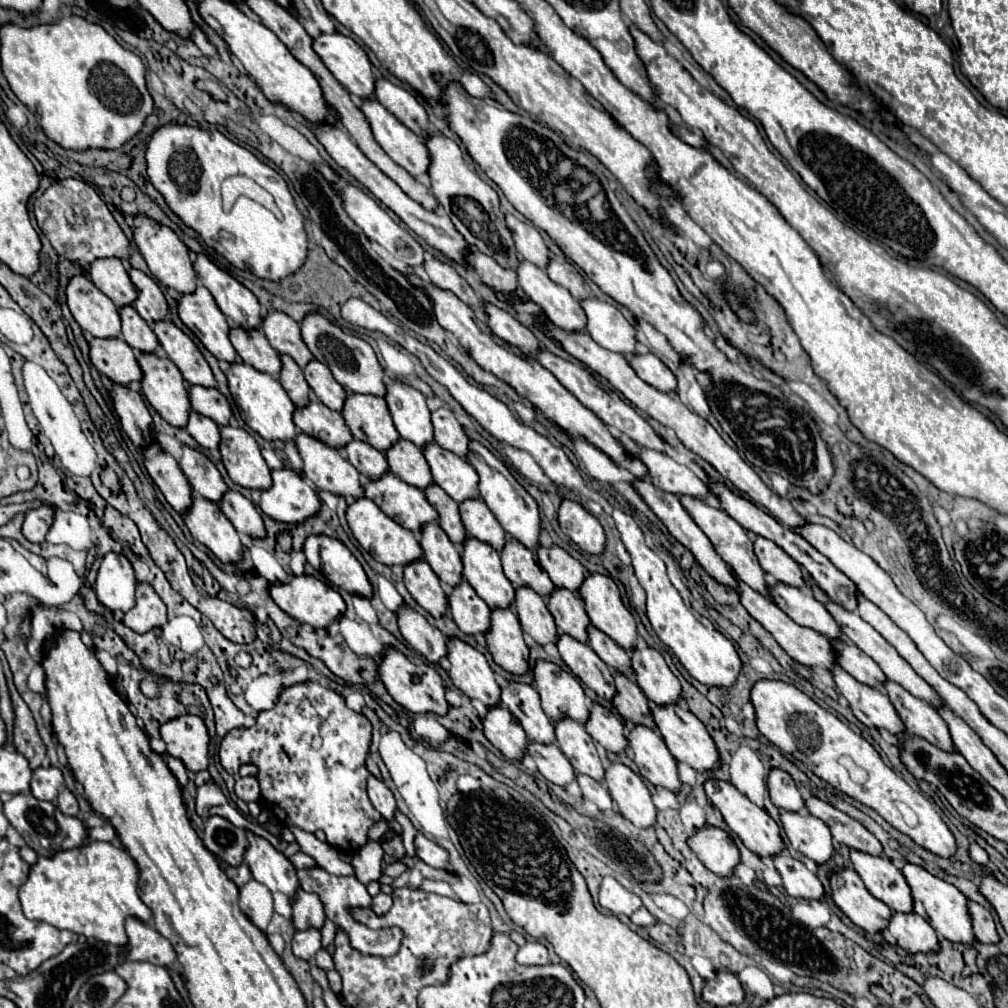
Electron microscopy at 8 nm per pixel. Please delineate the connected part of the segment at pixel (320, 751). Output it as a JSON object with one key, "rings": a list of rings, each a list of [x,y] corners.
{"rings":[[[295,683],[281,693],[273,709],[259,713],[253,729],[231,729],[221,741],[219,757],[221,765],[231,775],[237,775],[241,765],[255,765],[259,769],[257,779],[261,795],[265,797],[269,811],[283,825],[295,825],[309,833],[321,829],[327,837],[327,845],[341,853],[355,853],[367,843],[369,829],[381,819],[379,811],[367,797],[369,771],[365,767],[365,759],[369,755],[369,745],[371,723],[365,715],[351,711],[341,695],[319,683]]]}

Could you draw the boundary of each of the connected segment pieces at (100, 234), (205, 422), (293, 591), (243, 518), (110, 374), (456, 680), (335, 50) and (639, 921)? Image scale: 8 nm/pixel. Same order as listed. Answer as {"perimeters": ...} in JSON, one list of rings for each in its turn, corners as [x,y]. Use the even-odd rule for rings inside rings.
{"perimeters":[[[[63,179],[53,183],[41,197],[35,199],[33,211],[43,235],[49,239],[57,255],[79,267],[89,267],[95,259],[117,257],[121,261],[129,261],[131,257],[129,239],[123,229],[117,225],[95,189],[81,179]]],[[[191,411],[191,417],[189,417],[189,423],[185,427],[185,431],[205,449],[217,449],[219,447],[219,441],[221,441],[221,435],[219,435],[219,427],[209,419],[209,417],[203,417],[195,411]]],[[[301,575],[301,577],[293,577],[291,583],[287,585],[271,585],[271,597],[273,601],[287,613],[291,615],[295,621],[299,623],[307,623],[315,629],[327,629],[331,623],[335,623],[343,613],[345,613],[345,601],[343,597],[331,589],[329,585],[325,585],[323,581],[311,577],[311,575]]],[[[227,491],[223,501],[221,501],[221,511],[225,513],[225,517],[233,523],[233,527],[251,537],[251,539],[265,539],[267,531],[265,531],[265,523],[259,515],[259,511],[255,509],[255,505],[243,497],[237,491]]],[[[113,337],[107,341],[91,339],[91,363],[109,381],[127,387],[131,381],[141,381],[143,371],[135,359],[135,351],[121,339]]],[[[449,639],[449,661],[449,677],[461,693],[469,699],[479,699],[489,709],[499,705],[501,687],[483,653],[459,639]]],[[[319,33],[313,49],[335,79],[357,97],[373,97],[375,77],[365,51],[341,33]]],[[[639,907],[629,919],[631,919],[635,925],[641,925],[641,927],[647,927],[647,925],[653,925],[653,923],[655,923],[655,917],[651,917],[651,913],[649,913],[645,907]]]]}

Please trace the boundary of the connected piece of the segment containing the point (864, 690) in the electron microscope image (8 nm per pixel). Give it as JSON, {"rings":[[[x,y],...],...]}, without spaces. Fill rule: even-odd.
{"rings":[[[833,665],[829,673],[837,685],[837,691],[849,701],[853,715],[861,723],[865,723],[867,727],[883,727],[893,735],[905,731],[903,723],[899,721],[899,715],[895,713],[889,697],[883,691],[859,683],[839,665]]]}

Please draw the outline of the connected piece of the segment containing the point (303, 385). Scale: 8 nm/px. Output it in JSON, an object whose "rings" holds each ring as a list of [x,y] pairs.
{"rings":[[[283,357],[283,369],[279,375],[279,383],[283,385],[283,389],[287,391],[287,395],[291,397],[291,401],[301,409],[305,405],[309,405],[311,401],[311,387],[303,377],[303,369],[299,365],[295,365],[295,361],[291,361],[291,357]]]}

